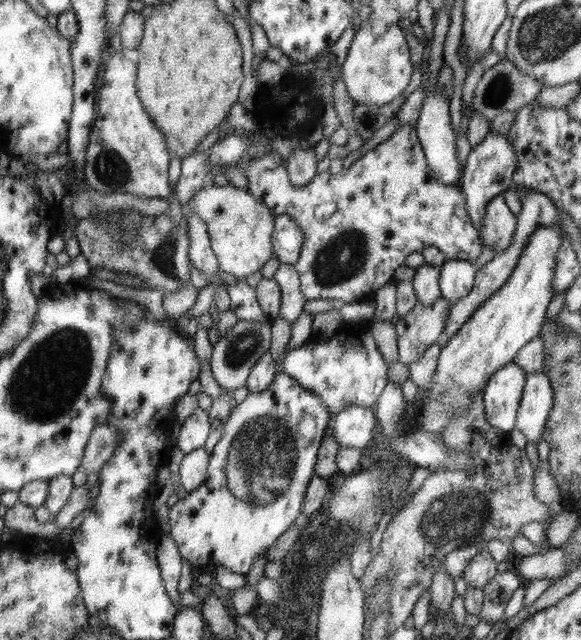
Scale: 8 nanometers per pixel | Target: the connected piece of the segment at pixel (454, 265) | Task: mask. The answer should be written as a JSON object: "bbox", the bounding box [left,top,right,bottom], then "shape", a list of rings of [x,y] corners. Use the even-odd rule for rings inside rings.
{"bbox":[439,261,476,302],"shape":[[[442,261],[439,272],[441,297],[451,302],[465,297],[474,286],[476,273],[476,266],[469,261]]]}

